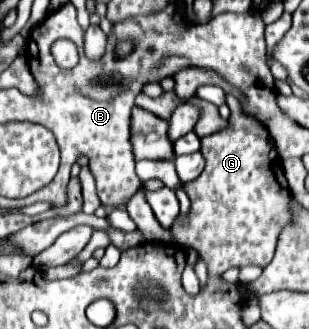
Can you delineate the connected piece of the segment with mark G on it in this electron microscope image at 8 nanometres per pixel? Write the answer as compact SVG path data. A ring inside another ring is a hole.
M229 97L229 105L231 127L201 137L205 169L195 181L185 183L191 211L171 227L177 245L191 247L201 255L209 277L221 277L231 267L267 267L275 255L281 229L293 221L291 191L279 165L281 159L269 145L269 131L247 115L235 97ZM223 191L233 193L223 199Z

